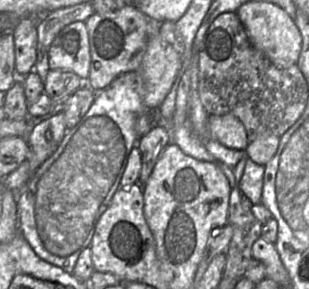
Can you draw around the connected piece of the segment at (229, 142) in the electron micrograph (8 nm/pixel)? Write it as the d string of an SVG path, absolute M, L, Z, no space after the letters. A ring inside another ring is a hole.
M233 114L209 115L208 136L223 146L245 151L250 139L243 123Z

